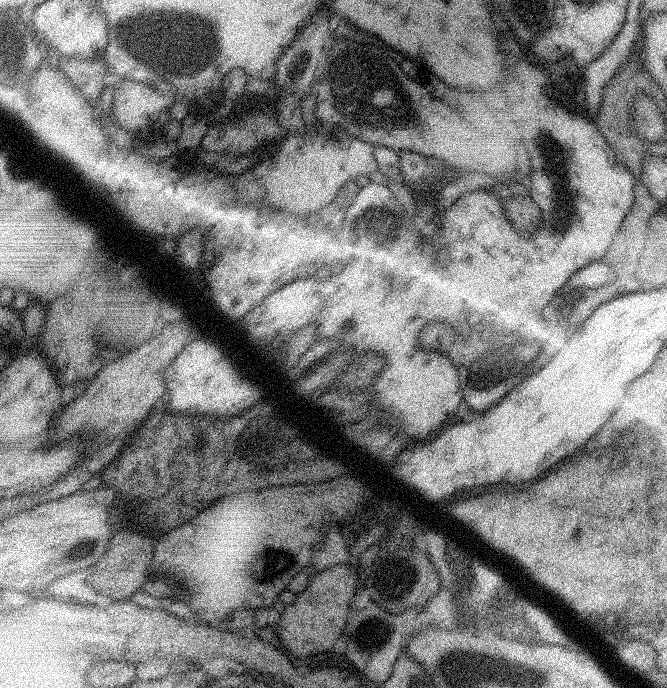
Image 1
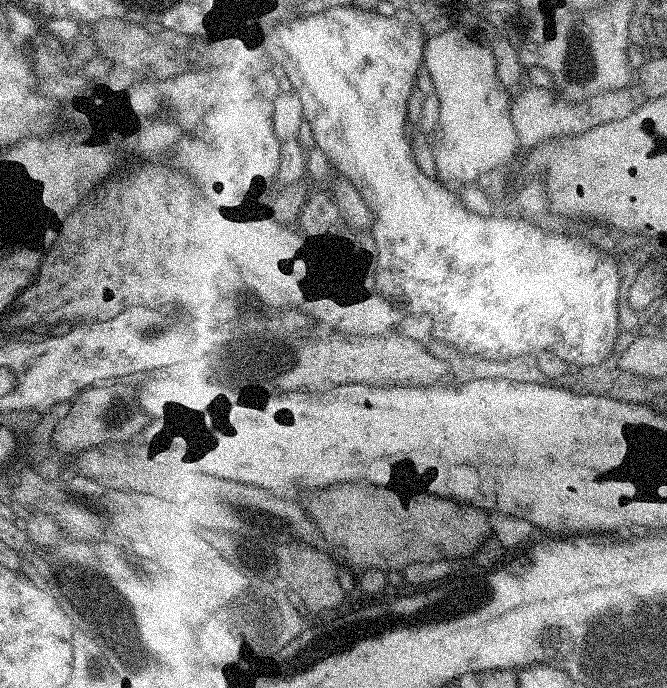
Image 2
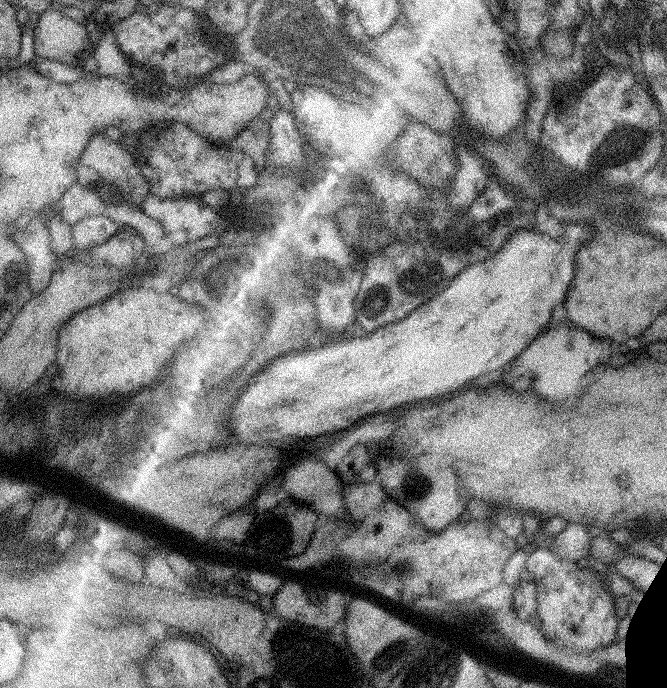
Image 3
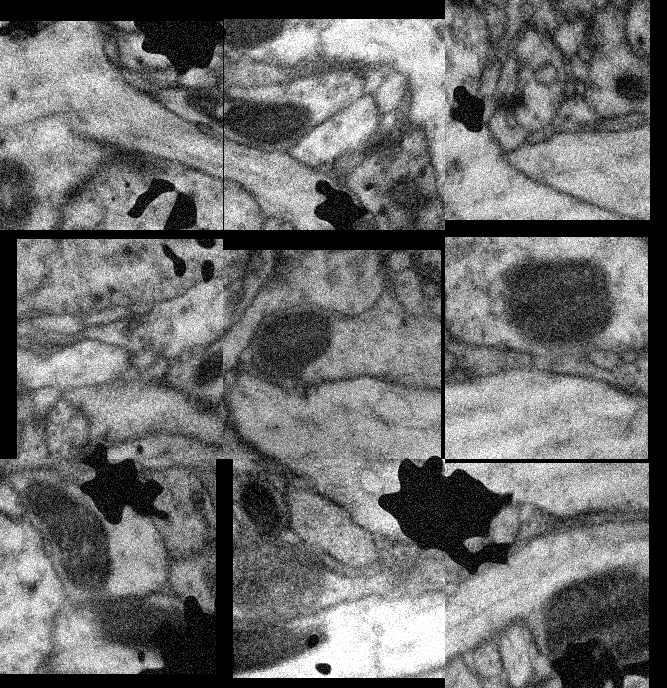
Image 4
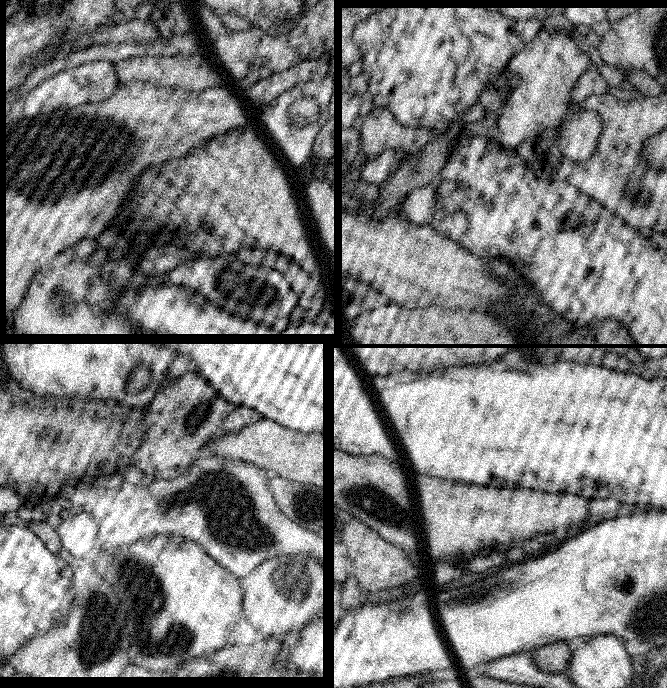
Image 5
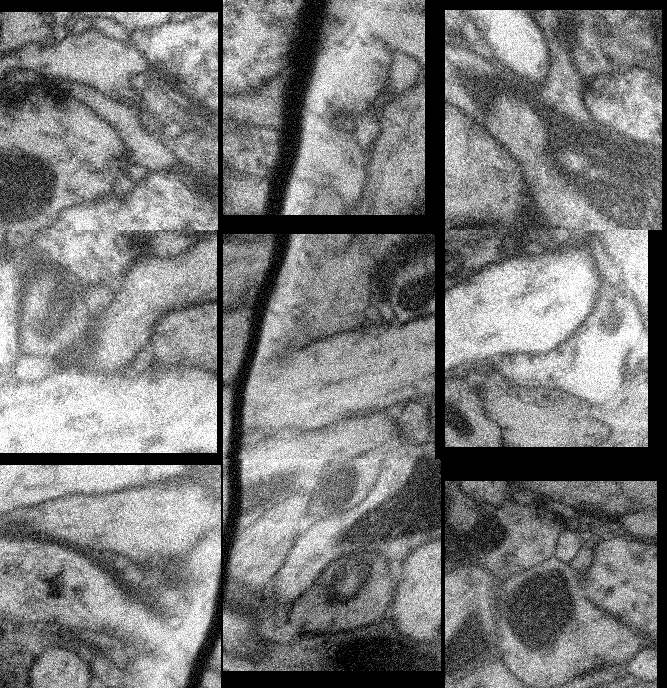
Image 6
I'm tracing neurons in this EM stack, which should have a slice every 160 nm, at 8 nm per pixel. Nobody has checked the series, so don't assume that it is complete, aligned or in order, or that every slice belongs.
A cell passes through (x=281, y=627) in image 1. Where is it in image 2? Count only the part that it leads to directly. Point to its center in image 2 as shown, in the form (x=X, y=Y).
(x=314, y=575)

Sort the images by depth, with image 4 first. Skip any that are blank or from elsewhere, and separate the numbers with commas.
4, 2, 5, 6, 3, 1

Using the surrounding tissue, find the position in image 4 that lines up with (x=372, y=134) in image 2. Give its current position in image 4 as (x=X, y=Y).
(x=448, y=95)

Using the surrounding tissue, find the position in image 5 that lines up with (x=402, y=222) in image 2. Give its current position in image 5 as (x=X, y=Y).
(x=454, y=163)

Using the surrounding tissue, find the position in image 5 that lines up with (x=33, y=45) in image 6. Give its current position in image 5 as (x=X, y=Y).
(x=621, y=57)

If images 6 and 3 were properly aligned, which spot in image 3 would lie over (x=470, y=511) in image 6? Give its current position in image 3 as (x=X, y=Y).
(x=422, y=520)

